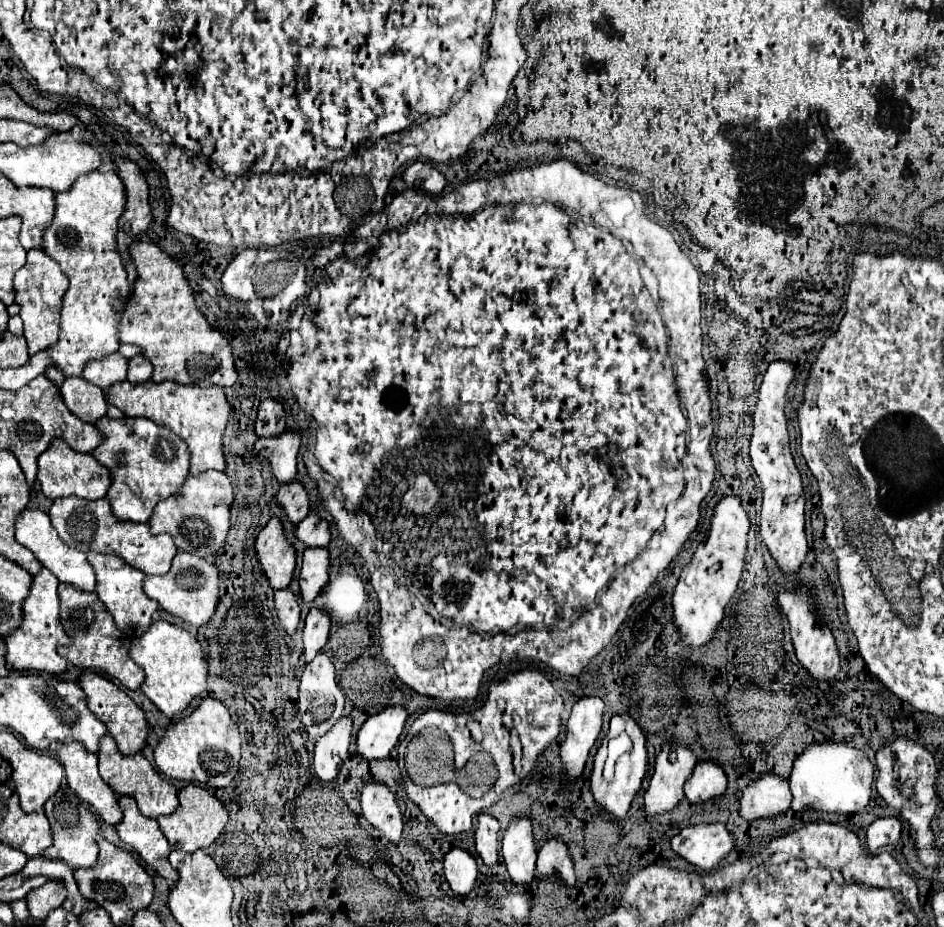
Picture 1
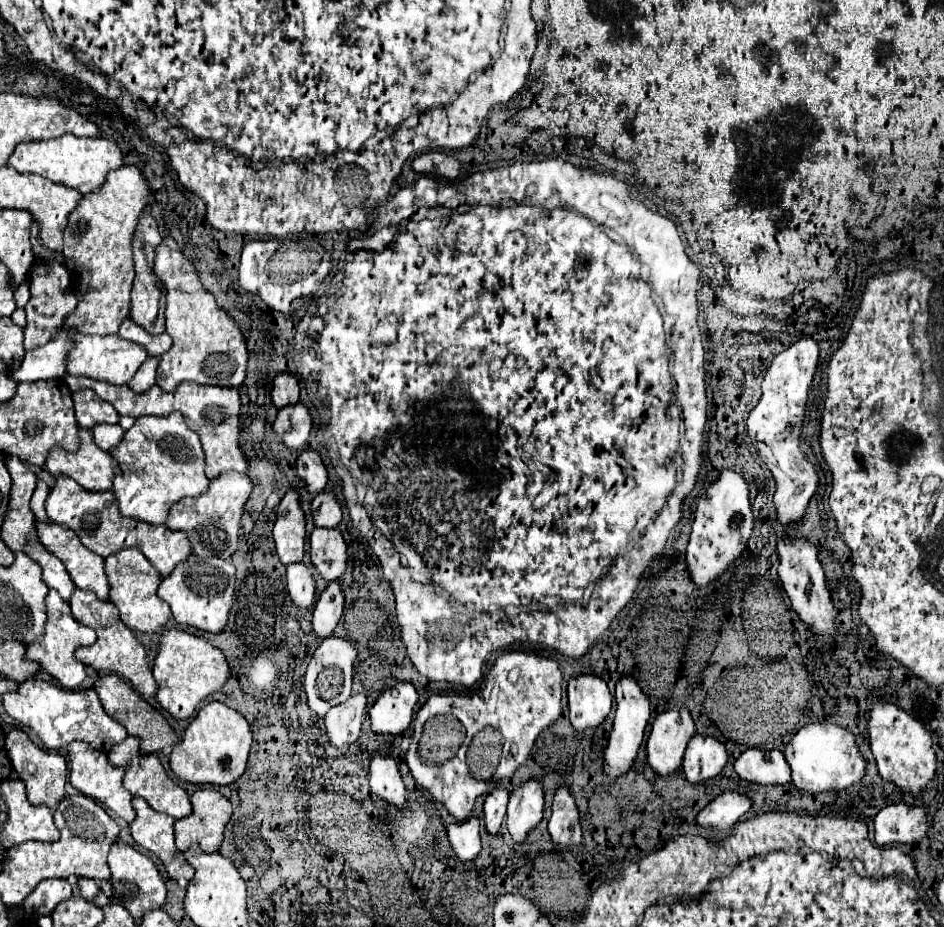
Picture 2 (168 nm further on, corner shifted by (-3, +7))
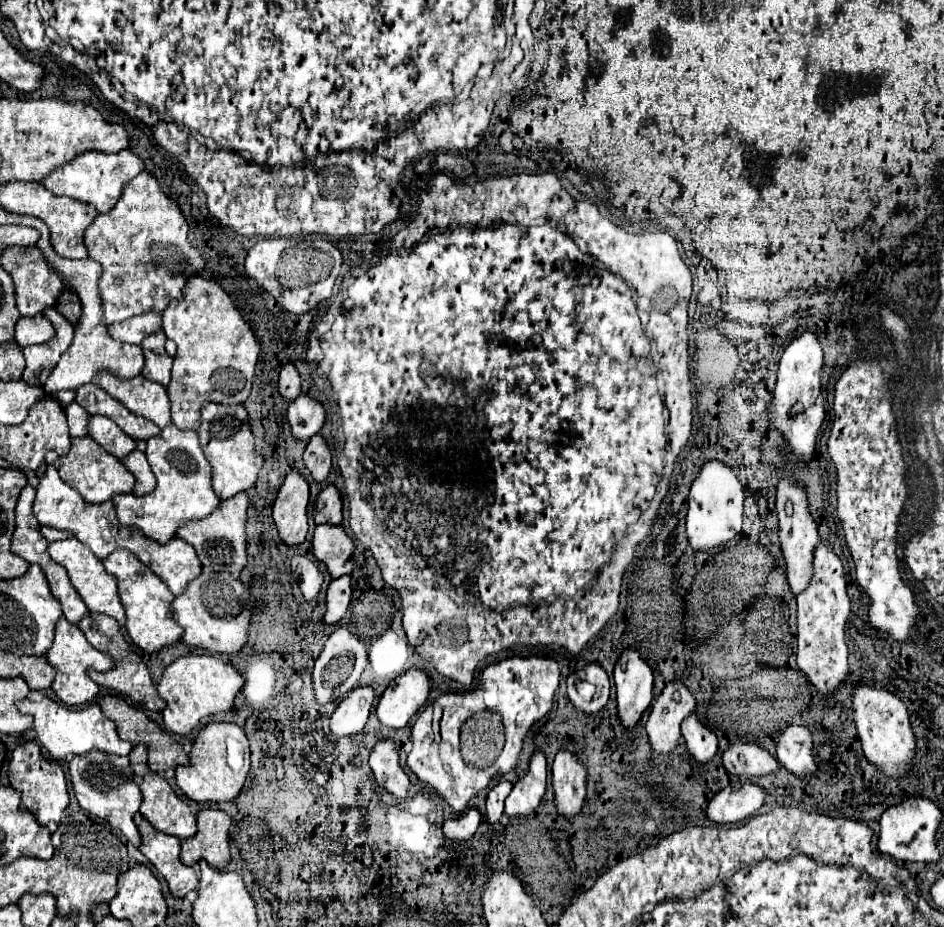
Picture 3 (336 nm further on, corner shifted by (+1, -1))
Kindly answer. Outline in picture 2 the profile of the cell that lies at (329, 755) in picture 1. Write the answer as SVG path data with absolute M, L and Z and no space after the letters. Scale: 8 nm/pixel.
M353 694L343 704L333 706L325 716L329 742L337 748L347 746L359 738L363 716L367 710L367 698L363 694Z

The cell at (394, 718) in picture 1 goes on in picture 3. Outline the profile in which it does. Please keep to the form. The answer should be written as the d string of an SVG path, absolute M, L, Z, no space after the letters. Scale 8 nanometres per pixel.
M407 670L385 688L377 702L377 718L383 726L405 728L409 718L425 704L431 682L421 670Z

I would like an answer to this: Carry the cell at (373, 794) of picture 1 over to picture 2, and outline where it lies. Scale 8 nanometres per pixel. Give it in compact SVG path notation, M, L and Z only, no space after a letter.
M373 754L369 770L371 790L389 804L401 808L405 804L405 784L397 768L397 760L391 754Z

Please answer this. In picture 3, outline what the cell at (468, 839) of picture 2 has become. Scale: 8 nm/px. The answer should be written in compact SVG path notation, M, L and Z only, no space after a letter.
M469 808L455 820L445 820L443 834L447 840L453 840L453 842L467 842L475 836L479 822L481 822L481 814L477 812L477 808Z

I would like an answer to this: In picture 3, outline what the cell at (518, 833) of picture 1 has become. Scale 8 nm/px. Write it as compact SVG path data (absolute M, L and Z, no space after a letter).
M535 752L527 774L513 786L511 794L505 800L505 814L509 818L533 814L545 794L545 778L547 778L545 756L541 752Z

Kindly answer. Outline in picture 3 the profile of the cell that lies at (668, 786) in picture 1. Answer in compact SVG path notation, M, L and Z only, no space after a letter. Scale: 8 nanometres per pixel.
M681 682L665 686L659 698L653 700L647 720L647 736L655 754L671 754L681 738L681 722L693 712L695 698Z

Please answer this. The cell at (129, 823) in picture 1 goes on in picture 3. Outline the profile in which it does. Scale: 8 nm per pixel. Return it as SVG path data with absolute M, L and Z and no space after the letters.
M139 812L135 814L135 824L141 834L141 854L147 856L159 874L167 880L171 894L183 898L187 892L195 890L199 880L195 870L181 864L179 860L179 838L155 830Z

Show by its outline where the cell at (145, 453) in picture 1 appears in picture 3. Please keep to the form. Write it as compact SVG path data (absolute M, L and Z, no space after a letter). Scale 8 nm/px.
M171 422L147 442L145 454L157 478L155 490L145 496L135 496L133 492L115 494L113 504L121 524L135 526L147 538L163 544L171 540L177 528L187 520L199 520L209 516L221 500L211 488L211 466L201 450L199 436L195 430L181 430Z

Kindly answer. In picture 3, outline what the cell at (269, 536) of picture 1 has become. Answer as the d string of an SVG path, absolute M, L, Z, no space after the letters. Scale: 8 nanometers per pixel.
M291 470L273 504L273 520L287 546L299 546L307 536L307 502L309 486L301 474Z

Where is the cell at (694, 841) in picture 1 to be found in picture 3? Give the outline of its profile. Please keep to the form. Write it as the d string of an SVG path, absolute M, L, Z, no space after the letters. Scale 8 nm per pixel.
M755 784L727 786L713 796L707 808L707 818L717 824L735 824L737 820L747 820L753 816L765 800L763 788Z

